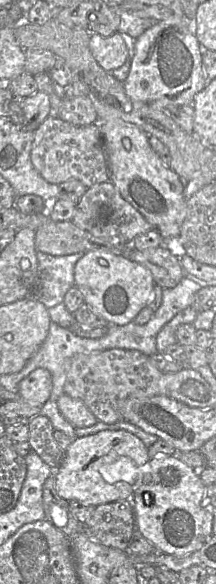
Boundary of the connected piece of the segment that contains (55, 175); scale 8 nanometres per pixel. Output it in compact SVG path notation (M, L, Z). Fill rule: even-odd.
M49 116L35 131L30 158L38 173L52 184L79 180L90 188L110 180L100 124L75 126L58 117Z

